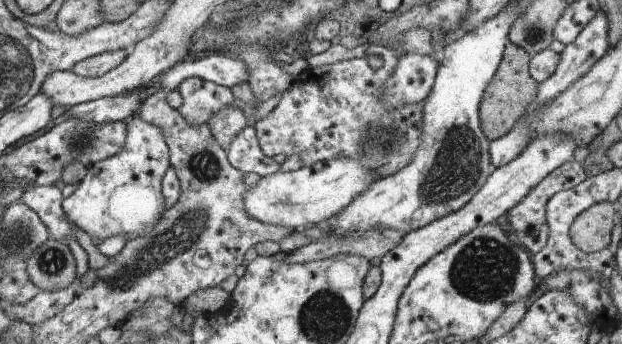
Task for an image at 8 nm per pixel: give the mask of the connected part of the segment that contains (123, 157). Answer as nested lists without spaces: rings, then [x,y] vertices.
[[[135,115],[127,123],[127,145],[124,150],[87,169],[77,190],[63,198],[64,212],[92,239],[104,241],[110,236],[123,236],[129,241],[148,234],[156,228],[166,210],[161,182],[171,166],[169,158],[164,132],[156,124]]]

